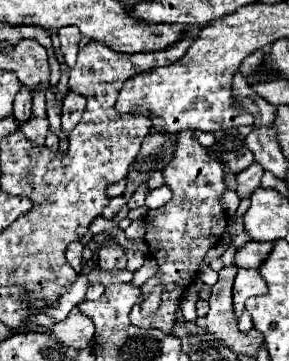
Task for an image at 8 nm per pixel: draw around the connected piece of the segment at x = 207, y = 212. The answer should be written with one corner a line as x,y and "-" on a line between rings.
193,130
175,134
173,158
163,168
163,176
165,184
173,190
173,198
165,206
149,210
145,216
145,240
149,244
151,256
159,264
155,284
163,286
161,308
157,308
153,316
145,316
141,312
141,302
137,302
131,310
131,322
139,328
161,328
163,332
171,334
179,300
185,288
195,280
197,268
205,258
207,250
215,246
215,242
223,234
227,216
221,204
221,194
225,190
223,164
207,154
207,150
195,140

